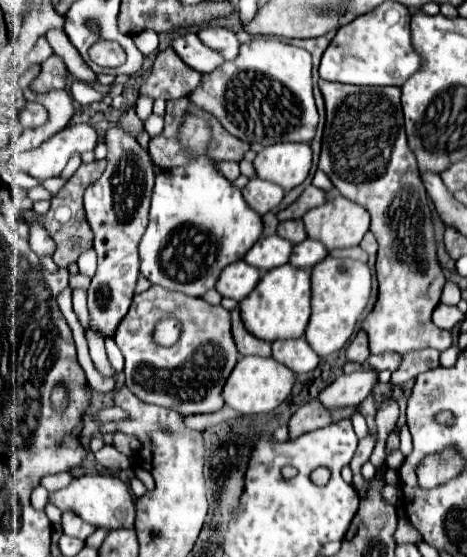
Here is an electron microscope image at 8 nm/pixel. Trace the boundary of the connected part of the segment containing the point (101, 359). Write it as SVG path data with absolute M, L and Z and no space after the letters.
M89 333L89 351L91 351L91 359L97 367L97 371L105 377L111 377L115 375L115 369L111 367L109 359L107 359L107 353L105 353L105 345L103 345L103 339L101 337L95 337L93 333Z

